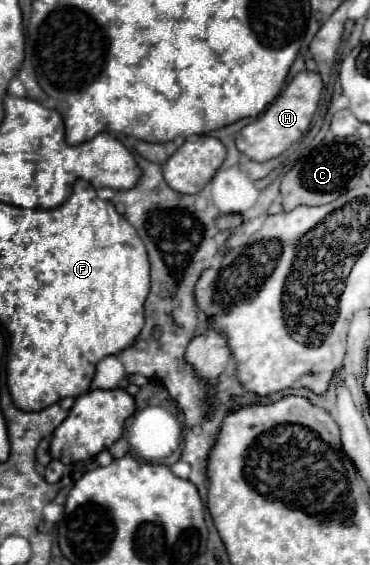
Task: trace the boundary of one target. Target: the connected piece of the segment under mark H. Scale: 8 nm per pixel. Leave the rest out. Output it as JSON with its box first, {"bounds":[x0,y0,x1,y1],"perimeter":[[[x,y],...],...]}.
{"bounds":[237,71,323,163],"perimeter":[[[313,71],[297,73],[291,79],[291,83],[285,87],[285,91],[267,107],[267,111],[257,121],[245,125],[237,133],[237,149],[245,157],[259,161],[259,163],[275,159],[281,153],[285,153],[295,141],[303,137],[303,133],[307,133],[309,123],[317,111],[321,89],[323,89],[323,83],[321,83],[319,73],[313,73]]]}

